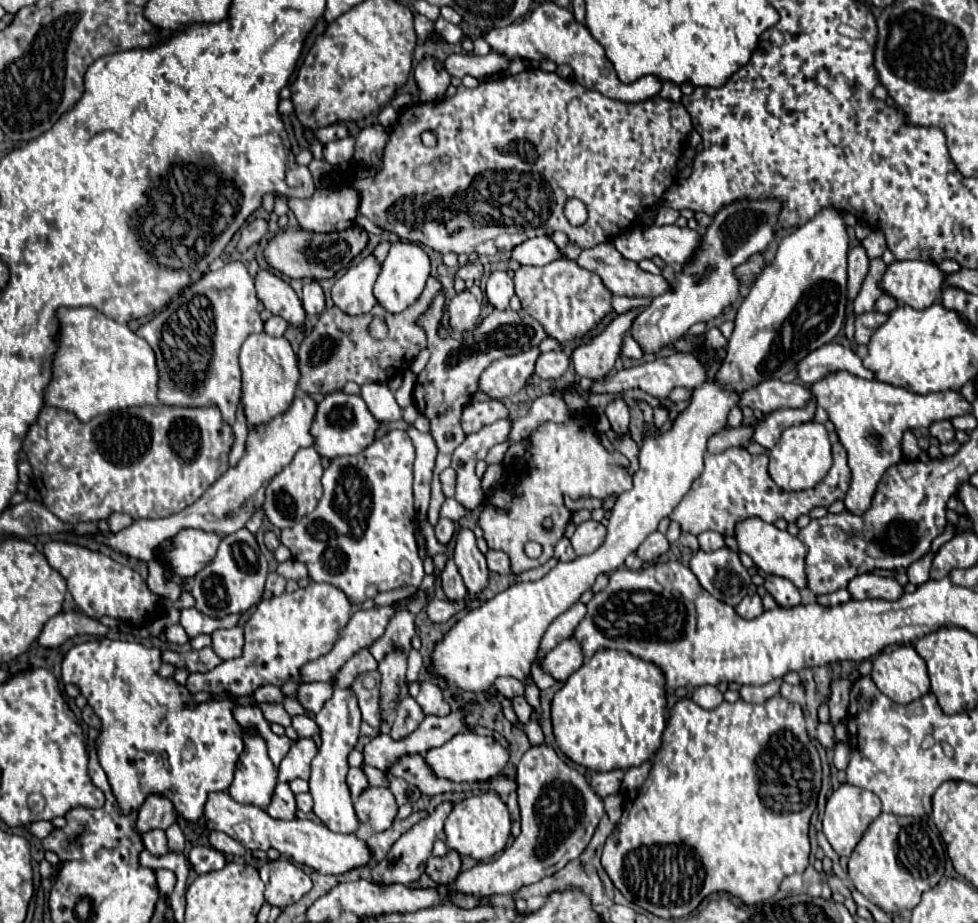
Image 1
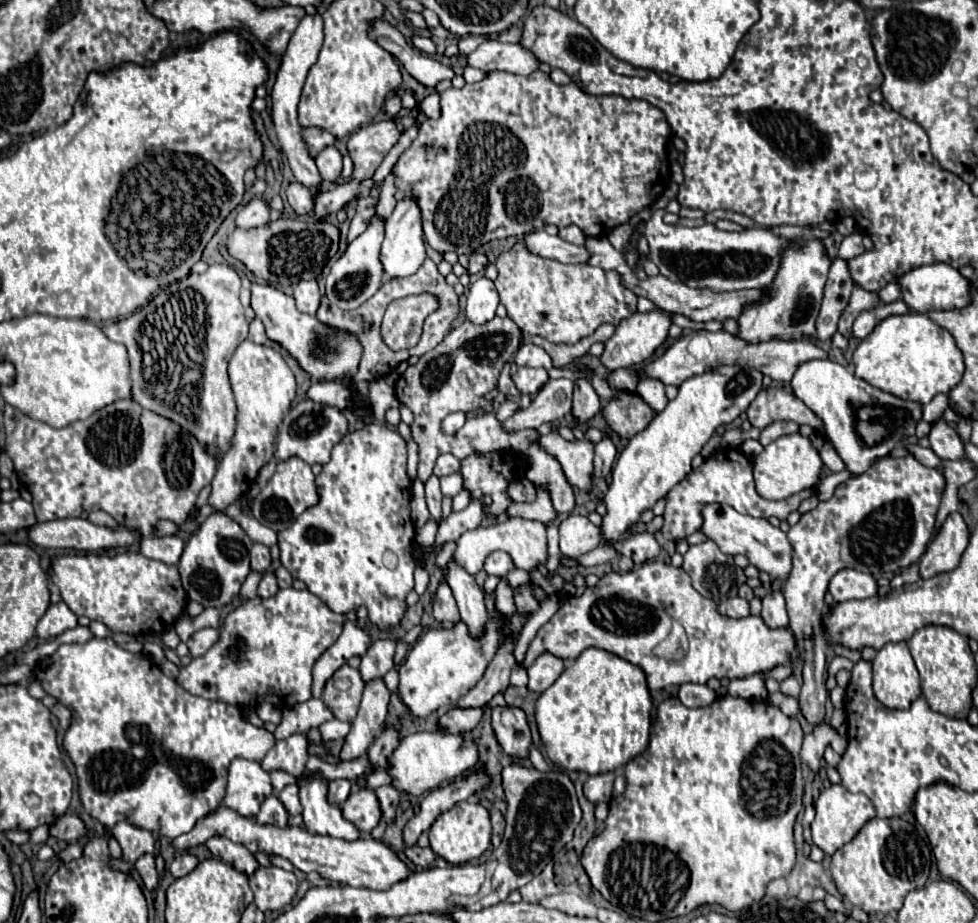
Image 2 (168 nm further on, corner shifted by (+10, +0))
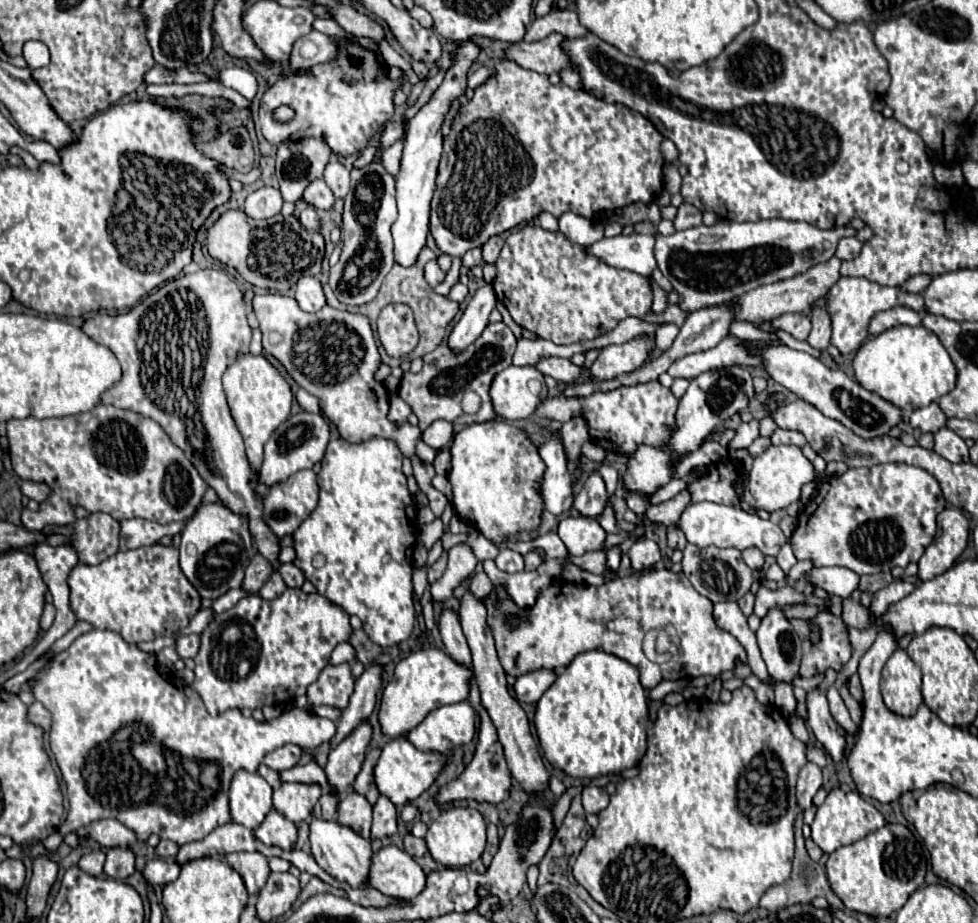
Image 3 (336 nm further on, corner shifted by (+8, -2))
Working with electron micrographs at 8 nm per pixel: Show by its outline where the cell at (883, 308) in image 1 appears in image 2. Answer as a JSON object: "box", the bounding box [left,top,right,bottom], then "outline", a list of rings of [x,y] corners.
{"box":[878,283,902,303],"outline":[[[888,283],[884,289],[880,289],[878,295],[880,295],[880,299],[884,303],[892,303],[892,301],[896,301],[896,299],[902,297],[902,289],[900,289],[898,283]]]}

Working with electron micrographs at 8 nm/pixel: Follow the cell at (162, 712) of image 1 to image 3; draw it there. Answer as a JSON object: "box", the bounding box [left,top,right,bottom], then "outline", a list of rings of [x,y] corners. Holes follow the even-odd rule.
{"box":[32,631,336,852],"outline":[[[90,631],[80,635],[66,651],[54,655],[44,669],[34,679],[32,685],[34,697],[44,703],[54,717],[54,725],[50,731],[50,747],[56,755],[60,765],[62,777],[68,787],[70,811],[68,819],[60,825],[52,835],[43,841],[49,852],[54,852],[62,843],[64,835],[88,825],[98,819],[118,819],[122,825],[132,829],[140,841],[146,841],[152,833],[160,835],[160,839],[170,839],[178,845],[188,841],[204,839],[212,829],[228,823],[228,785],[232,775],[238,769],[256,771],[262,763],[264,755],[270,751],[294,743],[302,749],[314,749],[336,735],[336,723],[324,717],[316,717],[306,709],[288,709],[278,719],[258,723],[256,719],[246,719],[240,709],[228,709],[220,717],[210,717],[204,709],[204,703],[196,691],[184,685],[174,685],[170,679],[164,679],[158,673],[156,657],[150,653],[140,651],[136,645],[126,643],[114,631]],[[124,729],[130,737],[132,729],[132,743],[116,741],[118,731]],[[172,751],[176,763],[176,771],[170,773],[170,755],[164,753]],[[184,761],[208,761],[216,767],[218,783],[196,783],[192,771],[184,769]]]}

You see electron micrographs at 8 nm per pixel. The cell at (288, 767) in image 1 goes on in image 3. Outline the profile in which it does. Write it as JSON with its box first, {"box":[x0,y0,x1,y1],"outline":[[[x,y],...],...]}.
{"box":[264,745,302,771],"outline":[[[284,745],[272,753],[268,753],[264,757],[264,765],[268,765],[270,769],[274,771],[284,771],[284,769],[292,769],[294,765],[298,765],[300,761],[300,755],[302,755],[302,749],[298,745]]]}

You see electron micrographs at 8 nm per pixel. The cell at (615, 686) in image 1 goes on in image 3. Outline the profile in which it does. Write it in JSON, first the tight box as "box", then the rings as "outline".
{"box":[536,651,648,779],"outline":[[[586,651],[580,653],[562,675],[552,683],[552,687],[536,703],[536,733],[546,759],[568,773],[570,777],[594,779],[600,775],[620,773],[624,769],[636,767],[636,763],[646,753],[646,723],[648,723],[648,699],[640,685],[640,673],[628,661],[604,653]]]}

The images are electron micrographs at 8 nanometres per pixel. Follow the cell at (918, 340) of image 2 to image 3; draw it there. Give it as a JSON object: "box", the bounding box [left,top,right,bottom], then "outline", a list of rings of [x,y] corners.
{"box":[852,325,958,413],"outline":[[[898,325],[886,329],[874,339],[864,341],[852,361],[852,367],[856,381],[862,387],[878,393],[882,399],[894,403],[904,413],[938,401],[956,387],[958,379],[956,365],[952,365],[948,351],[930,329],[924,329],[924,325]]]}

